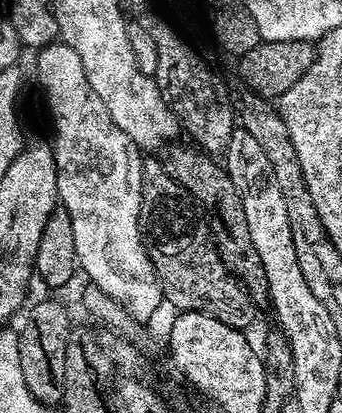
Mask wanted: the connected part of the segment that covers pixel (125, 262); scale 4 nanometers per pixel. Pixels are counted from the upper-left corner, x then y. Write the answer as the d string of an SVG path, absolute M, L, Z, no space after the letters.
M60 43L46 45L36 57L37 77L41 80L41 93L45 96L45 109L49 112L49 125L53 128L51 152L57 172L57 200L61 207L67 209L71 219L76 264L81 273L85 272L93 280L90 282L96 288L120 301L136 321L148 322L148 317L163 305L163 298L153 258L143 240L142 150L129 138L127 131L120 129L115 119L107 115L103 99L99 99L91 83L87 83L83 59L79 59L71 47Z

